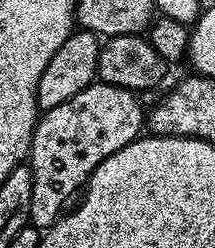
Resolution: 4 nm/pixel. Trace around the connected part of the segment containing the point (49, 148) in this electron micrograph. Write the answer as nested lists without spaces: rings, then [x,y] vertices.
[[[91,83],[84,87],[79,94],[72,95],[66,102],[52,107],[39,116],[38,124],[34,127],[34,138],[30,144],[28,158],[28,164],[32,171],[31,226],[45,231],[51,225],[55,225],[58,218],[67,212],[71,202],[83,192],[92,171],[96,171],[96,167],[100,167],[100,163],[104,159],[108,159],[108,155],[120,151],[120,147],[128,147],[128,143],[132,143],[140,136],[144,129],[144,109],[142,113],[142,105],[138,102],[138,97],[139,94],[132,89]]]

